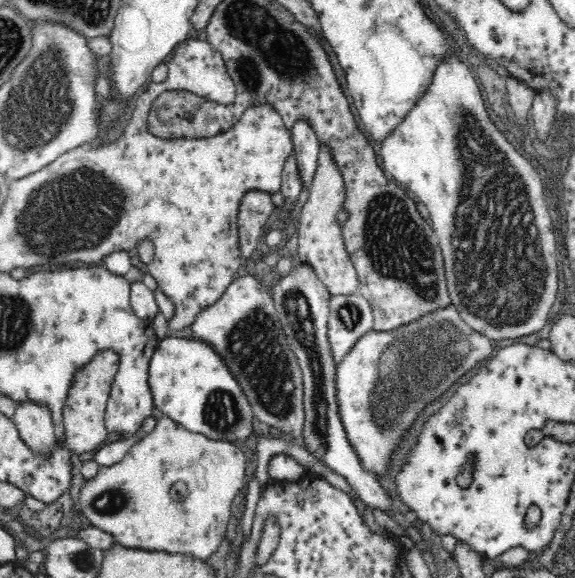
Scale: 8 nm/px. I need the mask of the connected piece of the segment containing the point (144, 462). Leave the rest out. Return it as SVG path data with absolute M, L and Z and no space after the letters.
M158 417L155 428L132 447L132 450L127 453L123 461L109 467L101 466L97 477L81 489L78 509L82 515L89 519L91 524L111 535L114 541L123 547L148 552L190 554L191 556L195 555L197 558L207 559L219 549L221 541L226 537L225 533L229 526L229 521L231 521L233 501L235 501L244 483L245 462L247 458L248 453L242 451L240 444L237 442L227 441L226 439L209 439L202 433L191 433L191 431L186 430L183 426L167 417Z

